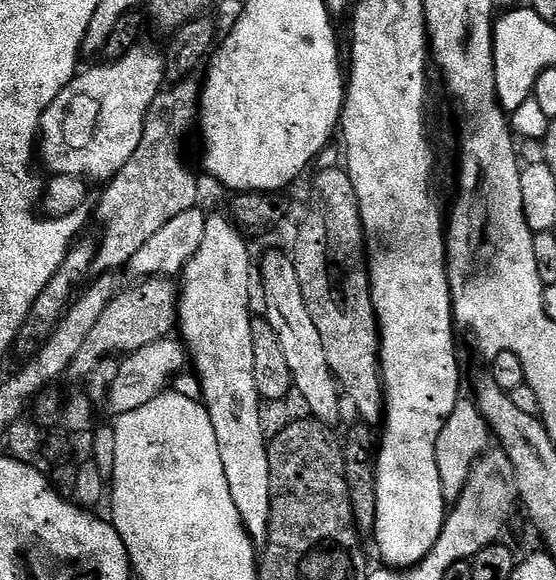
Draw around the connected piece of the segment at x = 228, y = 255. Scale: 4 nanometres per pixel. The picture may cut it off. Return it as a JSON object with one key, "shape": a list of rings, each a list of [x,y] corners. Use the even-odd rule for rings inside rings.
{"shape":[[[212,213],[207,217],[199,251],[180,275],[176,330],[188,351],[193,373],[197,374],[198,383],[202,385],[202,402],[212,420],[212,428],[216,428],[216,444],[220,444],[220,460],[224,464],[224,476],[228,476],[228,492],[232,492],[232,500],[250,537],[255,543],[262,544],[270,523],[272,492],[268,433],[258,411],[260,399],[256,392],[256,372],[252,368],[252,324],[255,319],[250,315],[250,250],[245,241],[247,239],[234,225],[233,217]]]}

